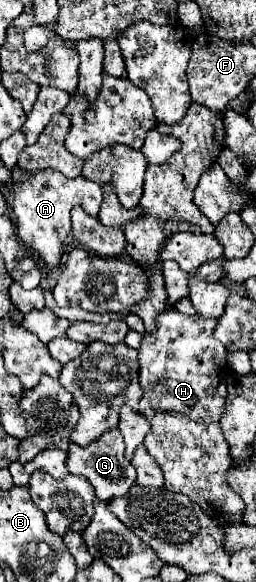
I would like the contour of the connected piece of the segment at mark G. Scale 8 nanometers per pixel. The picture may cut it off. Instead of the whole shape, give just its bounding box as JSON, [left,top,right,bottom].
[67,430,135,502]

